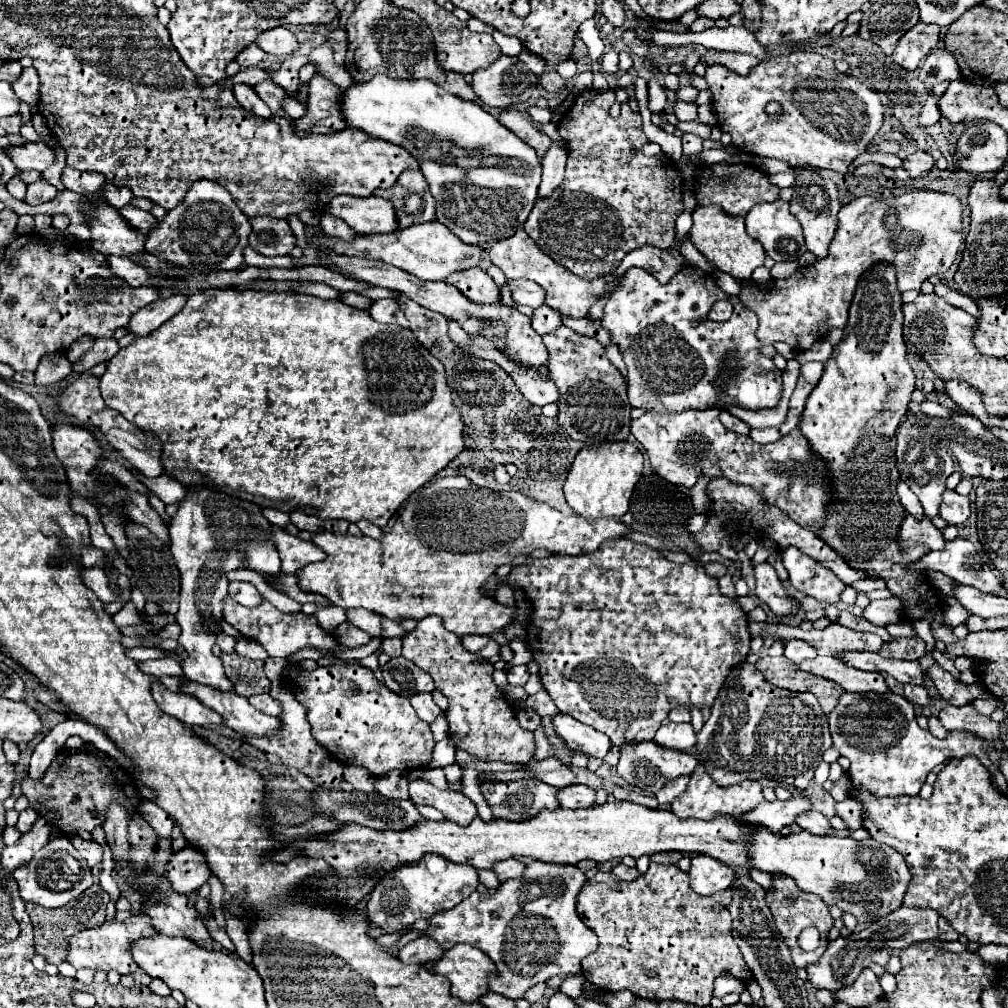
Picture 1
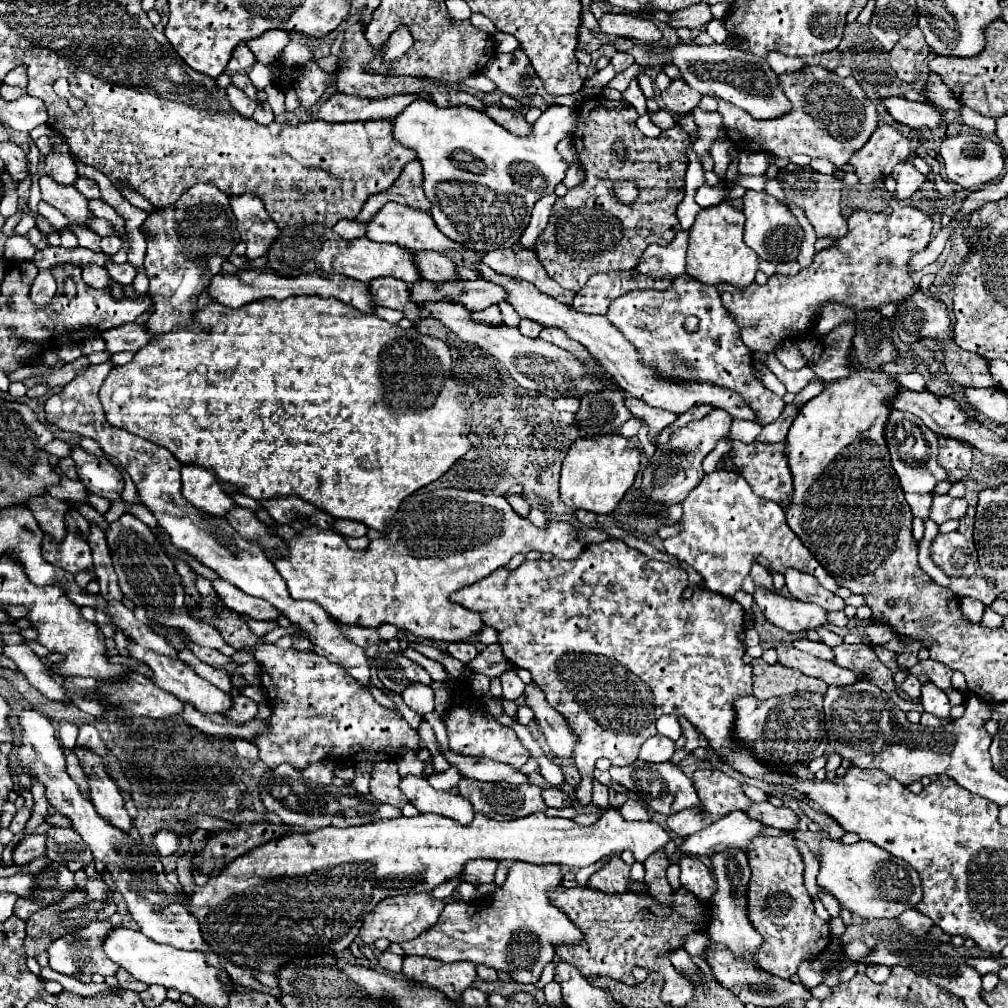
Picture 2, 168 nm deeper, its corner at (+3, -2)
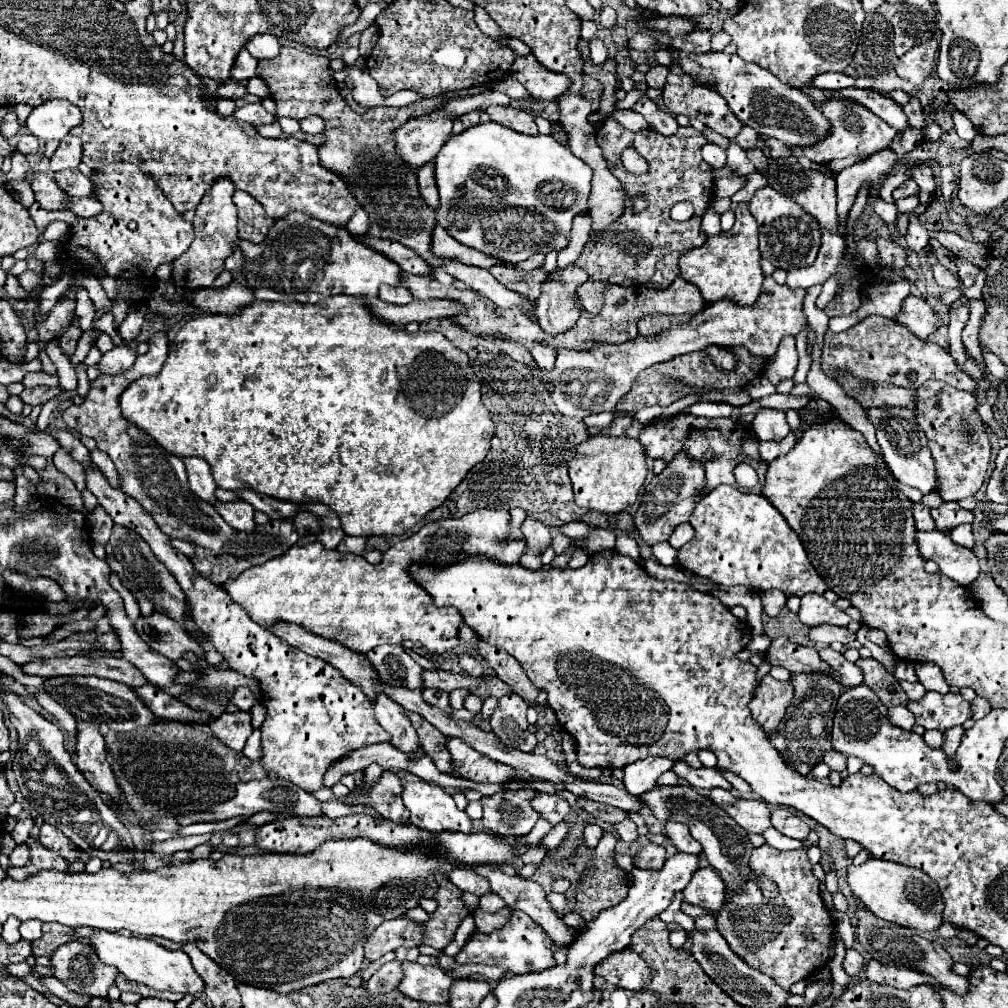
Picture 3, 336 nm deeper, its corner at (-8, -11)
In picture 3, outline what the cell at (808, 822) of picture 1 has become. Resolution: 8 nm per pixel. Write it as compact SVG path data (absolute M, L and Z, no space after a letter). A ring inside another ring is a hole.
M712 788L708 796L716 804L720 804L720 808L724 812L728 812L728 816L732 816L732 820L736 820L736 824L740 824L746 832L762 834L766 828L772 826L770 824L770 810L764 802L734 798L732 792L722 790L722 788Z

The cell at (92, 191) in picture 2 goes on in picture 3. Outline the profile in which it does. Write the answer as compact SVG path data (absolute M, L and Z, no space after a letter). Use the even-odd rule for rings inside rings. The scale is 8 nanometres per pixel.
M80 170L56 172L54 180L56 184L60 184L60 188L64 188L64 192L68 192L68 196L88 196L88 198L94 196L92 182Z

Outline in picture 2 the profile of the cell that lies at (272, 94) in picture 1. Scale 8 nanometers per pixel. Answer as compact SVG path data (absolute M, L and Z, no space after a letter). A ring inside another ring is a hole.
M235 73L235 75L231 75L231 79L233 79L233 85L235 85L235 87L239 87L241 91L245 91L249 99L259 101L259 99L257 99L259 89L257 89L257 87L253 87L253 83L251 83L251 79L249 79L247 75L243 75L243 73Z

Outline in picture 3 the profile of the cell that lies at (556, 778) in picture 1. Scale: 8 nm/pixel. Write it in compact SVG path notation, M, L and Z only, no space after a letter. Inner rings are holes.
M408 712L408 718L420 736L420 746L424 748L426 756L432 758L432 762L436 764L436 768L440 772L454 774L452 760L450 760L450 754L446 748L446 736L440 730L436 730L428 720L424 720L422 716L418 716L414 712Z

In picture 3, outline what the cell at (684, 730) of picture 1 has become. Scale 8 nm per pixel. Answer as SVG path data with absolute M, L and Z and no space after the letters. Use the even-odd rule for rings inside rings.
M650 756L644 760L638 760L636 764L628 764L628 768L624 768L624 788L634 794L640 796L648 790L654 788L656 780L660 774L664 774L666 770L670 770L674 766L672 760L668 758L658 758L658 756Z

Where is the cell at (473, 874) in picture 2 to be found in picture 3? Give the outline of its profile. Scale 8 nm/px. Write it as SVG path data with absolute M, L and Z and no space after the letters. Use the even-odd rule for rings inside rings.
M454 868L452 872L448 872L448 878L464 892L472 892L476 896L482 896L482 894L490 892L488 880L484 880L482 876L478 876L472 870L466 870L466 868Z

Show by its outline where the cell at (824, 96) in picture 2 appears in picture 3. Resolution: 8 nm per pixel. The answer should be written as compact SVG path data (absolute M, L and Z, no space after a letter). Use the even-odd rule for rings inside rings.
M832 98L832 100L826 100L824 104L816 104L816 108L832 120L832 128L830 128L830 134L820 140L818 144L814 146L808 146L808 148L792 148L792 154L796 158L800 156L806 156L810 158L812 162L818 162L818 164L824 164L824 162L830 162L830 160L836 160L836 158L846 158L846 156L862 156L862 158L868 158L884 148L888 148L888 144L892 142L892 138L898 134L896 128L888 126L882 118L878 118L876 114L868 112L868 108L852 102L852 100L838 100L838 98Z

